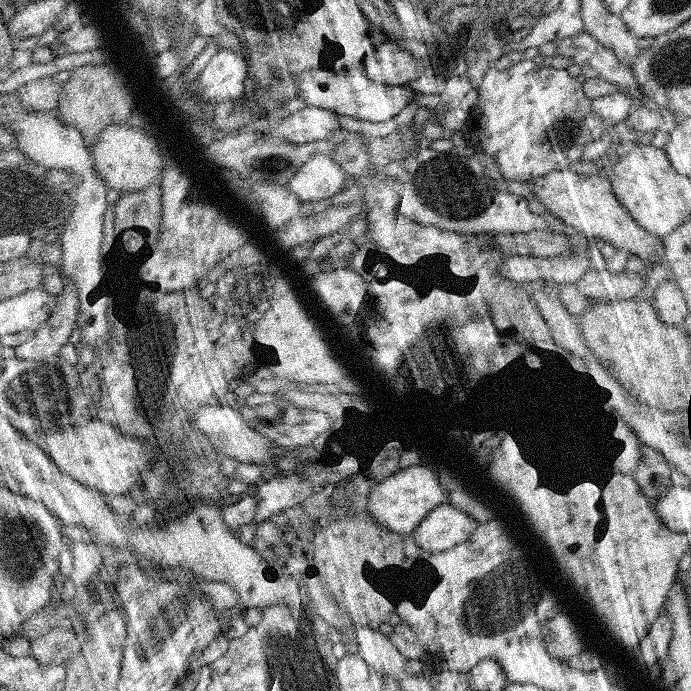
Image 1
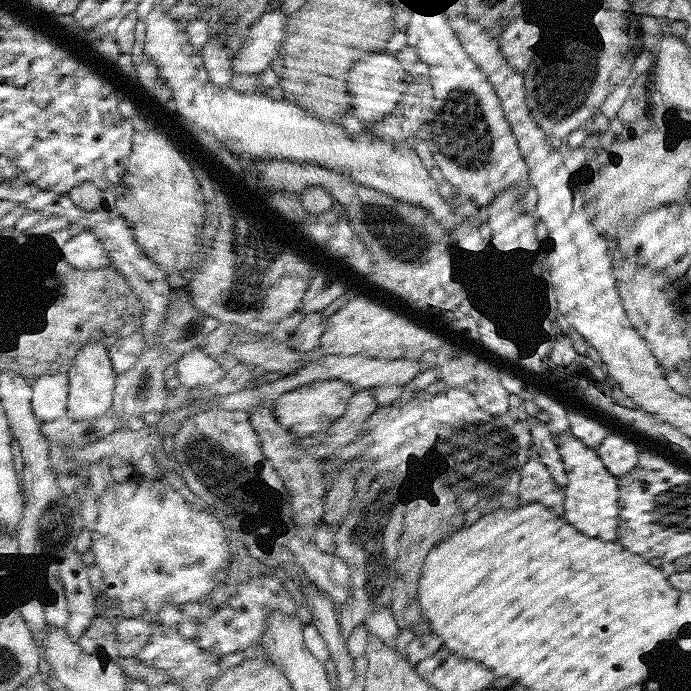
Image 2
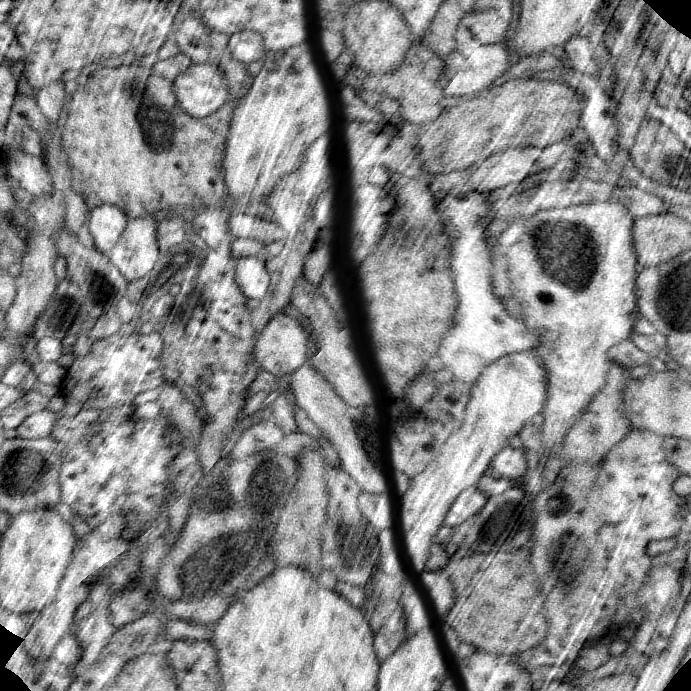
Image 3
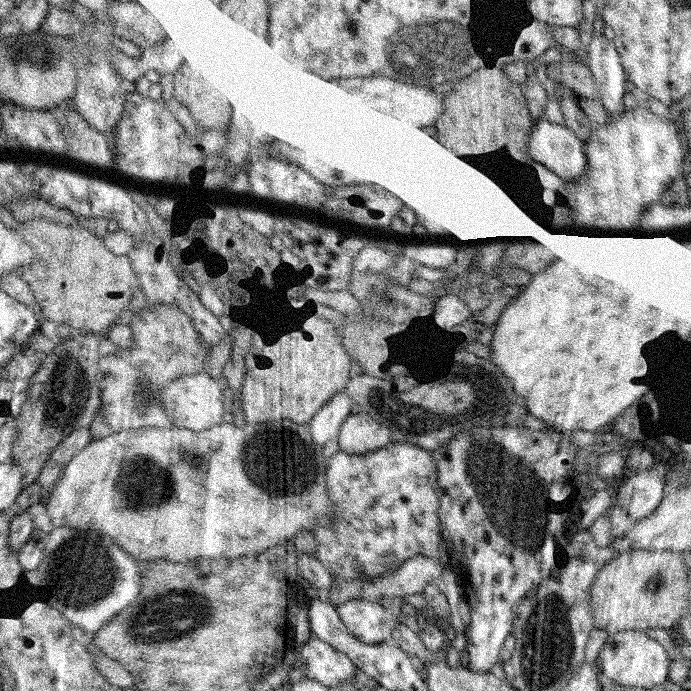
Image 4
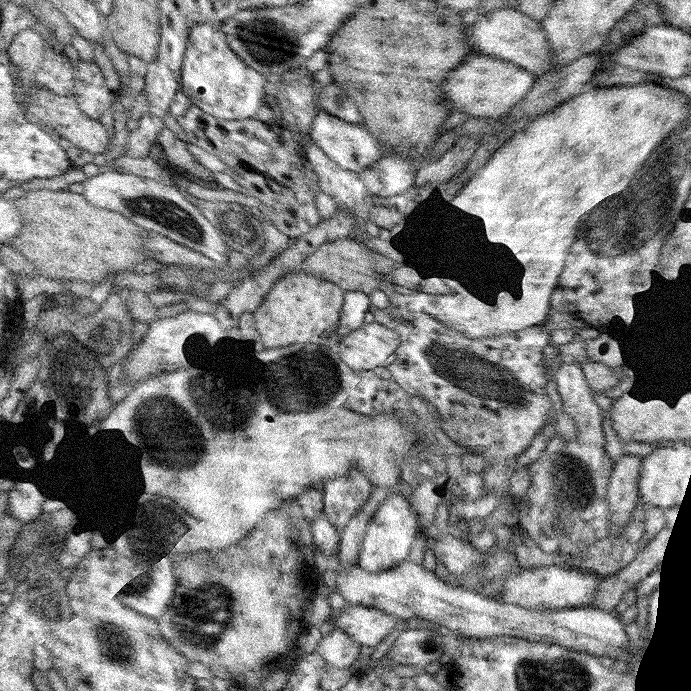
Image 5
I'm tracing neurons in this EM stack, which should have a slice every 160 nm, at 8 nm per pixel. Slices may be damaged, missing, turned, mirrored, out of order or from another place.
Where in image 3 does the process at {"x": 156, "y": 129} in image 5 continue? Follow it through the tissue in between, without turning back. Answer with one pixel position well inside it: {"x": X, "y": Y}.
{"x": 510, "y": 392}

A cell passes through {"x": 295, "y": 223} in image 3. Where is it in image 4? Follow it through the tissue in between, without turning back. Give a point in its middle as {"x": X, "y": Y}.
{"x": 166, "y": 344}

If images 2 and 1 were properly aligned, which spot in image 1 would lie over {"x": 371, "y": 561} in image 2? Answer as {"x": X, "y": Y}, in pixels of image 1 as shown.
{"x": 523, "y": 317}

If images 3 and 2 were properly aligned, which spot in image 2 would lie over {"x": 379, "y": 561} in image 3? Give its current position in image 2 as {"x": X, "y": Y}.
{"x": 515, "y": 447}

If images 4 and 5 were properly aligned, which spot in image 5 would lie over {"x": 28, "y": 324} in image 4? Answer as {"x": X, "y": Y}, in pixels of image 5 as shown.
{"x": 10, "y": 284}

